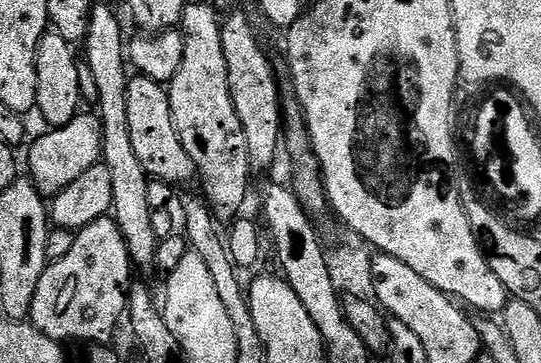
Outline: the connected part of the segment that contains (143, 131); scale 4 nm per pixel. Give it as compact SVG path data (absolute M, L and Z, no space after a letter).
M133 75L124 91L124 109L130 134L130 146L134 146L134 154L138 154L138 162L142 162L142 170L153 180L164 180L167 184L179 186L197 179L194 162L190 162L190 154L182 146L172 121L172 111L168 101L168 90L165 85L151 80L149 76Z

